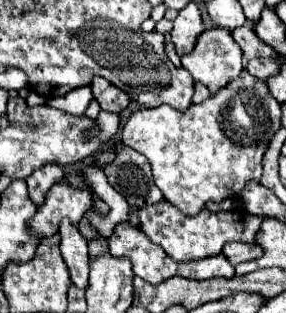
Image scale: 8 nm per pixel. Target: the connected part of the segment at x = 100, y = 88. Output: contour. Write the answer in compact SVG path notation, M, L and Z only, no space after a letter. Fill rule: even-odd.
M93 77L91 81L91 91L93 97L97 99L97 103L101 105L101 109L105 111L123 111L129 105L129 97L125 91L121 91L119 87L111 85L107 79L103 77Z

